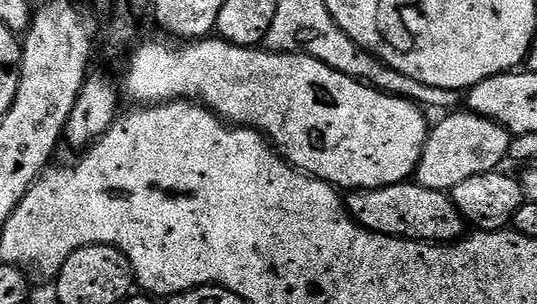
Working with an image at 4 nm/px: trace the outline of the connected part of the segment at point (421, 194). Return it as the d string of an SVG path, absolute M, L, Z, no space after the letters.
M416 181L396 183L370 191L355 191L348 198L349 215L358 227L366 227L368 231L387 237L448 245L458 242L467 231L465 220L453 204L452 194L427 189Z

